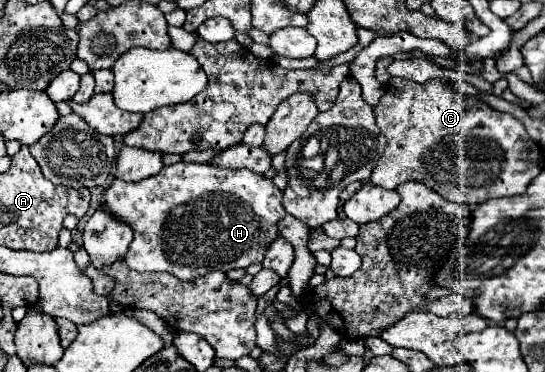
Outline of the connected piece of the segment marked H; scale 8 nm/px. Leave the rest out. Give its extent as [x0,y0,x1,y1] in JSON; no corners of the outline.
[99,162,285,280]

